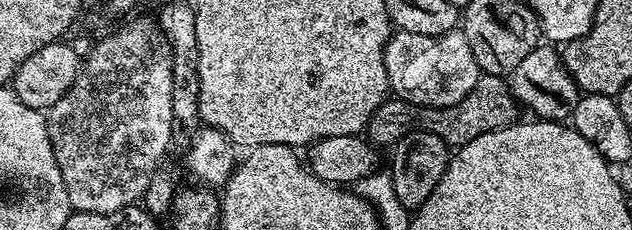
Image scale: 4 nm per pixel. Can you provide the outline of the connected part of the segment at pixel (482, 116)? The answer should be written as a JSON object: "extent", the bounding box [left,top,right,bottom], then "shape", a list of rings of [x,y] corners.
{"extent":[367,74,519,148],"shape":[[[482,74],[477,79],[475,88],[471,88],[471,92],[467,92],[467,96],[463,96],[463,100],[459,100],[459,104],[454,106],[419,107],[404,102],[402,98],[390,97],[371,116],[367,138],[378,148],[392,148],[397,145],[399,132],[416,124],[442,138],[450,148],[456,148],[475,140],[475,136],[483,136],[483,132],[512,126],[519,118],[517,110],[519,111],[519,103],[513,97],[508,81],[495,74]]]}

